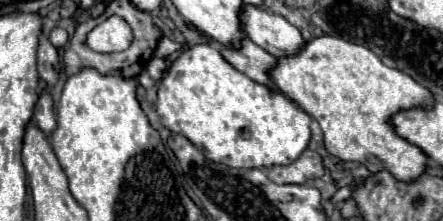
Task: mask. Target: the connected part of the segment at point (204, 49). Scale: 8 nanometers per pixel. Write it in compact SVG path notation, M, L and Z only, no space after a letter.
M208 43L194 45L186 49L164 73L164 79L158 87L158 103L156 111L160 115L162 125L190 139L190 143L204 151L204 157L222 163L228 167L272 167L272 165L288 165L300 157L300 153L308 147L310 141L310 115L304 113L292 99L274 91L268 85L260 85L240 71L232 71L224 57L216 47Z

